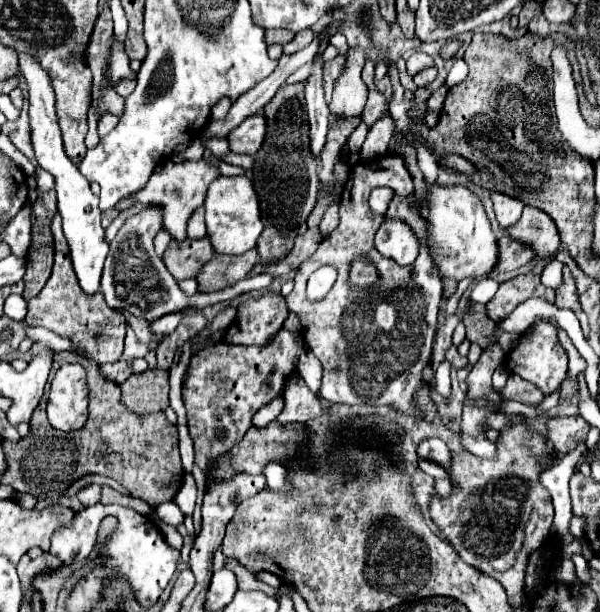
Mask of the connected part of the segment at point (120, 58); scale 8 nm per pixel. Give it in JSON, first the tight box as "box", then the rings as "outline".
{"box":[109,39,135,83],"outline":[[[117,39],[113,41],[113,51],[111,51],[109,63],[111,63],[111,81],[113,83],[119,81],[119,77],[135,77],[135,73],[131,75],[131,69],[129,69],[129,57]]]}

